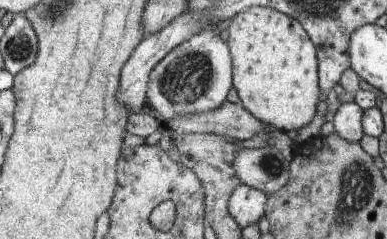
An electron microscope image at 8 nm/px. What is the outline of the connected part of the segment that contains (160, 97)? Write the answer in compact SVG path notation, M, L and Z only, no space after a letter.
M217 23L205 25L199 33L173 47L152 71L147 106L163 126L167 126L177 115L213 111L227 99L227 93L231 89L231 57L227 41L213 33L217 27Z

